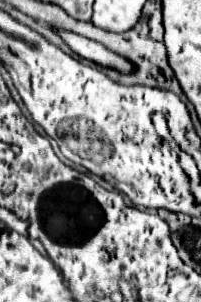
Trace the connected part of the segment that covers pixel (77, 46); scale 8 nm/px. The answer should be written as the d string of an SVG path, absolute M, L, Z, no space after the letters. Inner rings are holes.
M53 28L55 34L59 34L63 38L63 42L79 56L87 58L87 60L93 60L97 64L103 64L103 66L111 66L111 68L117 68L121 72L131 72L133 70L133 64L129 60L125 60L123 56L107 50L105 46L101 46L99 42L93 42L85 36L79 36L75 32L61 32L61 28Z

